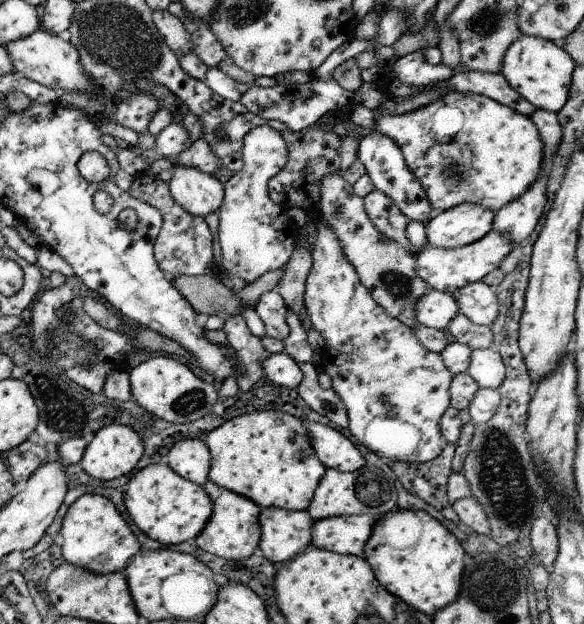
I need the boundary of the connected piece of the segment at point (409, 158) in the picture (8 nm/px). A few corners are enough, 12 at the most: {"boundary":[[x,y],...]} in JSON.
{"boundary":[[451,91],[375,129],[433,210],[496,213],[538,179],[528,116]]}

